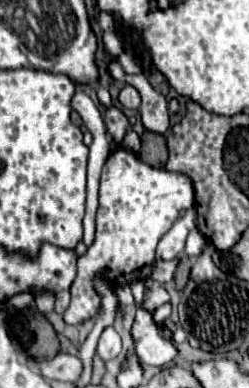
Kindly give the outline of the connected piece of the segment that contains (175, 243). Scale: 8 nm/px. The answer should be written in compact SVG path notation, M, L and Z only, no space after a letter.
M188 209L174 225L172 229L160 239L158 249L156 249L156 259L162 261L172 261L178 255L184 253L184 245L186 245L186 237L188 233L196 229L196 209Z

